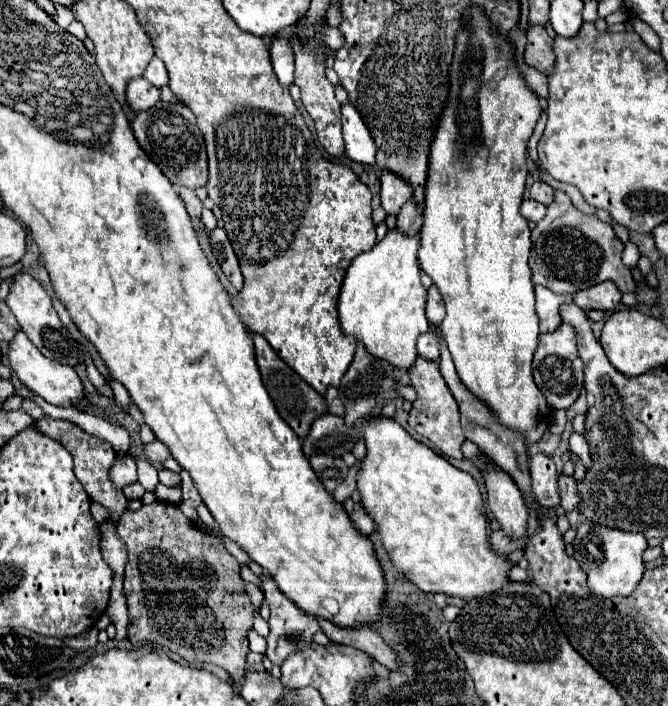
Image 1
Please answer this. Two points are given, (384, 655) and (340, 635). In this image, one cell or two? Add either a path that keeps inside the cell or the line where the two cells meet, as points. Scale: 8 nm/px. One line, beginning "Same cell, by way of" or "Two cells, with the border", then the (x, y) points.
Same cell, by way of (362, 638)

